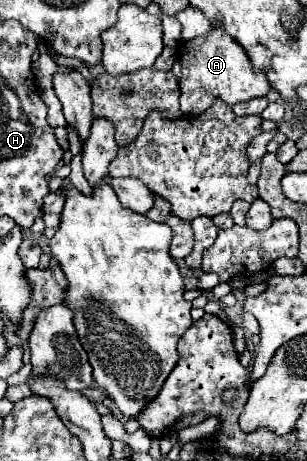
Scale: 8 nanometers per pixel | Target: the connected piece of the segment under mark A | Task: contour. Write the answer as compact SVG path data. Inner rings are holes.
M212 28L208 34L182 44L180 92L182 114L192 116L208 110L216 98L222 98L226 104L234 106L236 102L266 96L270 92L270 84L264 74L254 74L244 48L236 44L236 40L232 40L226 32Z

